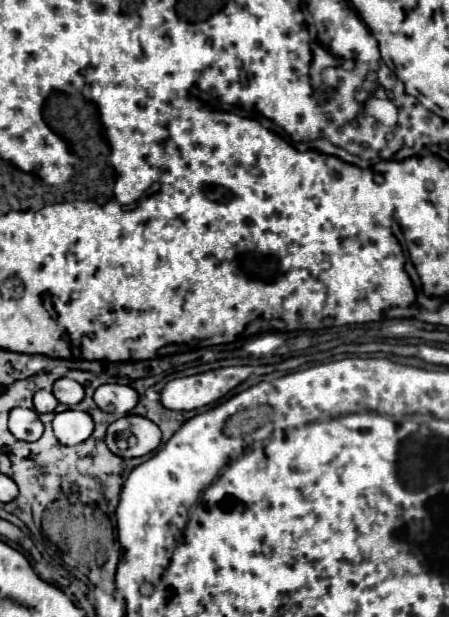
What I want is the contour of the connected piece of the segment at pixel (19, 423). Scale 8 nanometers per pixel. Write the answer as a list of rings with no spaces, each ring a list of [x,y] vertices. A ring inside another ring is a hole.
[[[14,408],[10,412],[8,426],[10,426],[10,432],[24,442],[34,442],[44,432],[44,424],[40,422],[36,410],[30,410],[30,408]]]

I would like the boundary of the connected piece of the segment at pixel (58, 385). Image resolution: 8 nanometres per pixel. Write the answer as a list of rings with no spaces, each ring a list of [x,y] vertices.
[[[70,378],[56,380],[52,392],[58,398],[58,402],[62,402],[66,406],[74,406],[84,398],[84,388],[76,380],[70,380]]]

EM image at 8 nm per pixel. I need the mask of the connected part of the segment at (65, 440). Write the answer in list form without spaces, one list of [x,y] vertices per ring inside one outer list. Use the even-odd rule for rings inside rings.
[[[82,410],[58,412],[52,426],[54,426],[54,436],[66,446],[80,444],[80,442],[88,440],[94,432],[92,416]]]

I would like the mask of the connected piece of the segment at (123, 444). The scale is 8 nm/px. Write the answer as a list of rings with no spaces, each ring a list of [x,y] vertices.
[[[124,416],[108,426],[106,446],[120,458],[144,456],[158,448],[162,438],[160,428],[142,416]]]

